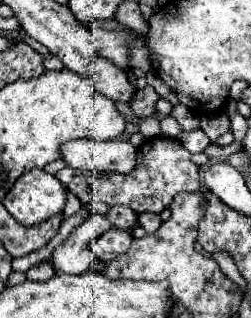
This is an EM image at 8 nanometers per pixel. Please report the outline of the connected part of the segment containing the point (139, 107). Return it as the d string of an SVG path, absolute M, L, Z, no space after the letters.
M145 86L143 90L137 90L133 100L131 100L131 110L135 116L139 118L147 118L147 116L153 116L155 112L155 102L159 100L157 92L151 88L151 86Z

